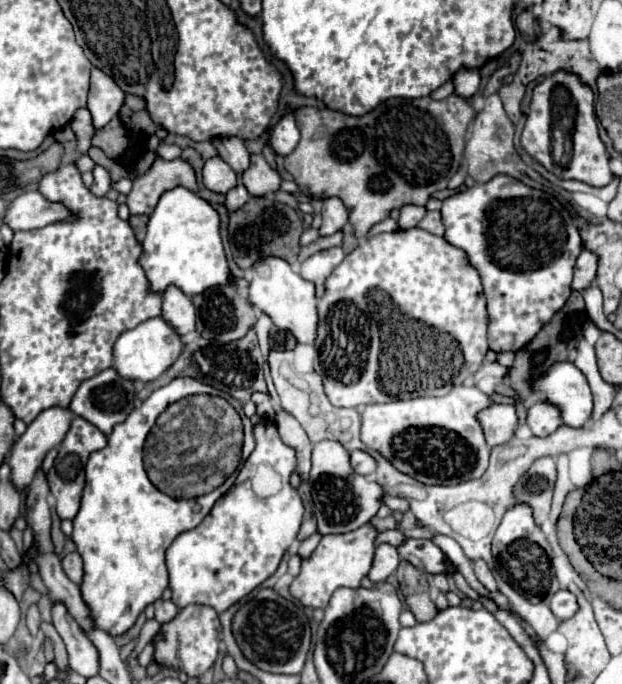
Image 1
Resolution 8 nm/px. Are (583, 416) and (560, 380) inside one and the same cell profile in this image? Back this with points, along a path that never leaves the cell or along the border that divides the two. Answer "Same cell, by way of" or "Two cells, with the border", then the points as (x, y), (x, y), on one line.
Same cell, by way of (568, 399)

